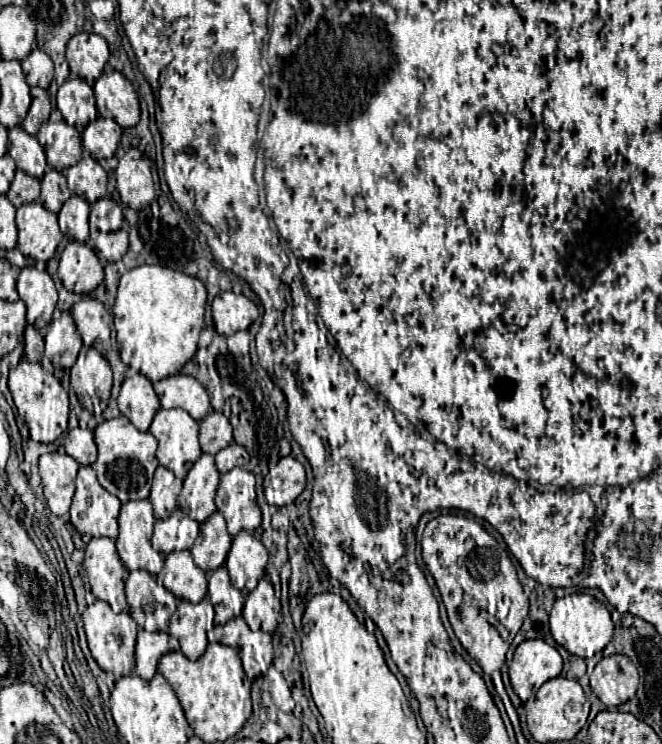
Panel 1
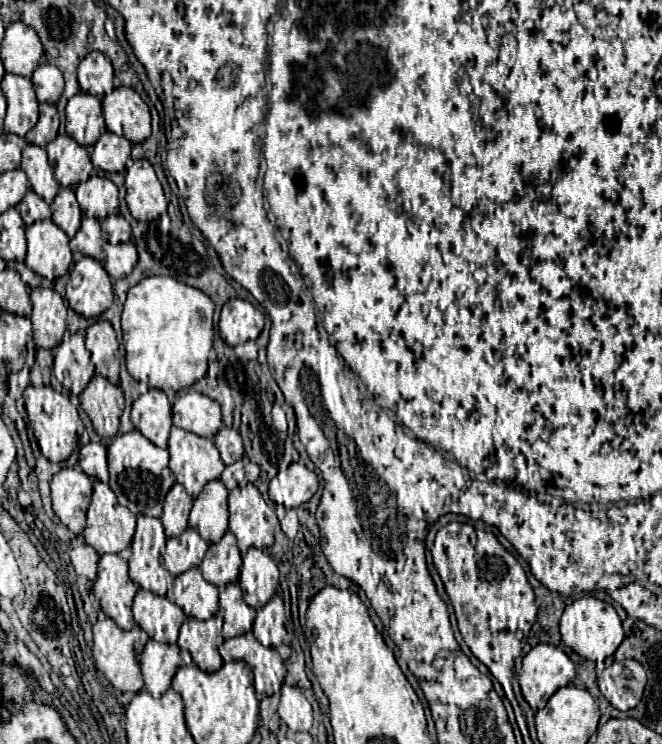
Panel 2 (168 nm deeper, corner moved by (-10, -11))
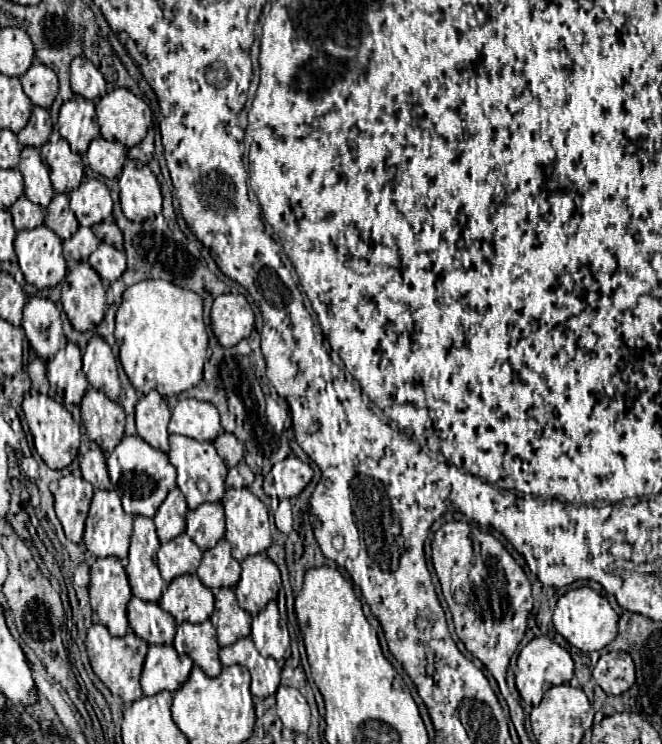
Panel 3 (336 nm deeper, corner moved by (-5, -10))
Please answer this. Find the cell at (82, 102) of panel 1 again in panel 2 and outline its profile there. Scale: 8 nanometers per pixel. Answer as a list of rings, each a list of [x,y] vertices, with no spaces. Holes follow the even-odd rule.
[[[79,92],[67,102],[67,134],[83,146],[93,146],[101,132],[107,132],[99,98]]]

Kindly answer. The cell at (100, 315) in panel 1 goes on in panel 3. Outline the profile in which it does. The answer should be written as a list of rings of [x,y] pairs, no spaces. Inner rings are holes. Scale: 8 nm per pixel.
[[[94,335],[88,341],[82,357],[84,357],[84,373],[90,385],[108,395],[112,401],[118,401],[120,395],[118,365],[110,345],[100,335]]]

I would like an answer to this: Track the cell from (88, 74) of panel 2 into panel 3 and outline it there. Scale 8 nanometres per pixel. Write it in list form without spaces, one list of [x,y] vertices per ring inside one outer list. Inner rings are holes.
[[[84,55],[74,59],[70,65],[70,85],[76,95],[82,95],[90,101],[102,97],[106,93],[106,81],[100,69]]]

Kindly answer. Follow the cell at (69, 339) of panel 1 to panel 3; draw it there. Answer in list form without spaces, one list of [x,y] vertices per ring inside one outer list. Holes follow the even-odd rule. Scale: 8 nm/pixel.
[[[66,343],[48,361],[48,381],[56,393],[62,393],[64,403],[80,405],[88,389],[88,379],[82,371],[82,355],[76,343]]]

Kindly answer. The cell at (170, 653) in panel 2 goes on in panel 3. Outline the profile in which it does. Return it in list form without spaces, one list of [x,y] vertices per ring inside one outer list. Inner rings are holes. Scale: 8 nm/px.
[[[152,645],[148,649],[142,669],[144,695],[156,695],[160,691],[176,691],[187,681],[194,666],[188,655],[180,655],[172,645]]]

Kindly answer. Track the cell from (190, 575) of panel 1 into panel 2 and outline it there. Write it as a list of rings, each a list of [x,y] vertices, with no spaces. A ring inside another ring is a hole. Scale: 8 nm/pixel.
[[[191,568],[175,578],[173,598],[187,616],[197,620],[211,618],[219,608],[217,588],[201,576],[199,568]]]

